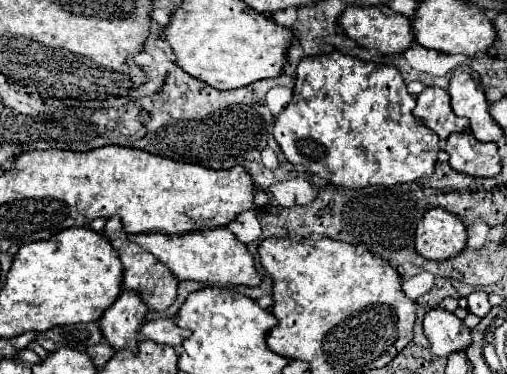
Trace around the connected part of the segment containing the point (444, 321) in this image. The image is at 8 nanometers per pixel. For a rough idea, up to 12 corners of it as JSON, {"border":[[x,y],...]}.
{"border":[[444,308],[428,310],[424,334],[438,356],[464,350],[470,330]]}

